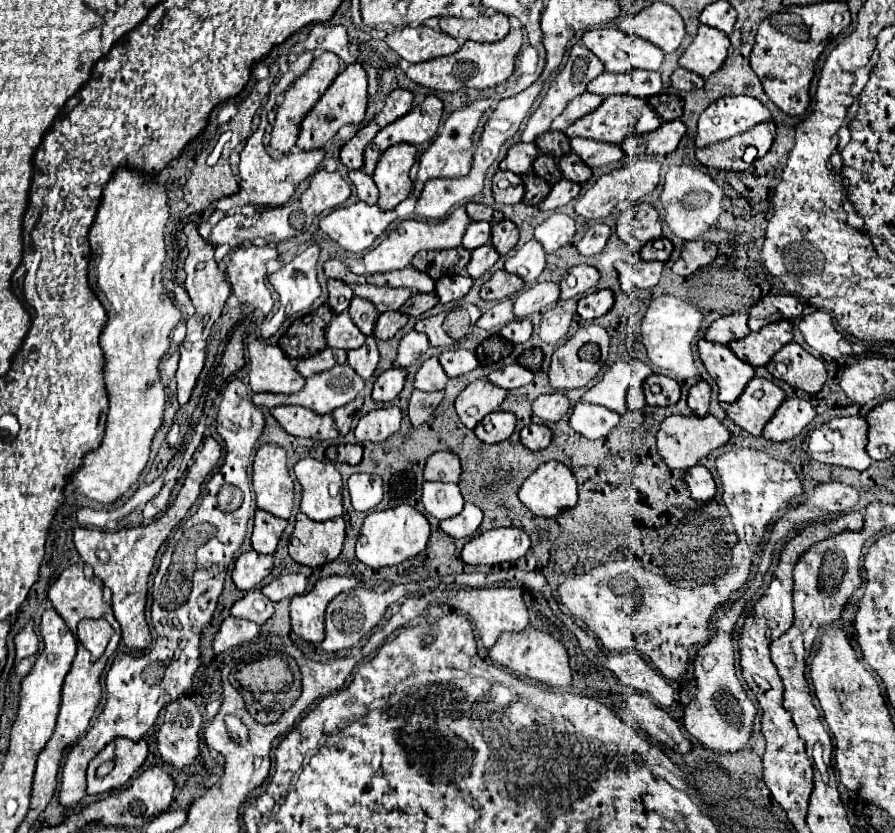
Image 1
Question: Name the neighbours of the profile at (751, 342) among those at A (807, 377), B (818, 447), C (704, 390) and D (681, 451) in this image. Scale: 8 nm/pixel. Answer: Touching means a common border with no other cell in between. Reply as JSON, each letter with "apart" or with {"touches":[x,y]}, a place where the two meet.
{"A":{"touches":[778,350]},"B":"apart","C":"apart","D":"apart"}

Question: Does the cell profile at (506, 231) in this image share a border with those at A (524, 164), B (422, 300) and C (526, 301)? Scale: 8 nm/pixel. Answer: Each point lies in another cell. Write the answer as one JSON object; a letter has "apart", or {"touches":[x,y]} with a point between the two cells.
{"A":"apart","B":"apart","C":"apart"}

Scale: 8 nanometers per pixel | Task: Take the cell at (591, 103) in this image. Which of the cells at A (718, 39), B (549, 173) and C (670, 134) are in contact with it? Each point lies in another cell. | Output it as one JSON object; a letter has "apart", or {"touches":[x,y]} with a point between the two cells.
{"A":"apart","B":"apart","C":"apart"}

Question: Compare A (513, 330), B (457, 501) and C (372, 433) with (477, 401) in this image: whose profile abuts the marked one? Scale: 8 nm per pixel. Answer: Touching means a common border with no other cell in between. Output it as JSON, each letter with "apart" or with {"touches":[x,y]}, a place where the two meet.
{"A":"apart","B":"apart","C":"apart"}

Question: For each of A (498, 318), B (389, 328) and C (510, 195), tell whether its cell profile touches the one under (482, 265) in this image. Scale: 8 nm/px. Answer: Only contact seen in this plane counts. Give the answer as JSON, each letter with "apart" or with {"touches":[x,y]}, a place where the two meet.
{"A":"apart","B":"apart","C":"apart"}

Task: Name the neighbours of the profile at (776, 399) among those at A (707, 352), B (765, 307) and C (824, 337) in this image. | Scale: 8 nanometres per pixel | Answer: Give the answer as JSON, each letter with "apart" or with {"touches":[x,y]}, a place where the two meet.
{"A":{"touches":[740,393]},"B":"apart","C":"apart"}

